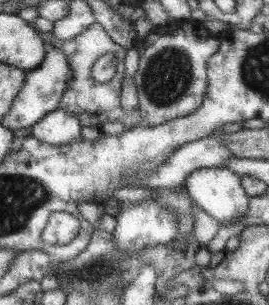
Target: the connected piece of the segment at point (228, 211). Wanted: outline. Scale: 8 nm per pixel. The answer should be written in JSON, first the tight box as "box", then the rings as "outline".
{"box":[184,167,250,226],"outline":[[[211,167],[197,168],[187,176],[184,182],[192,200],[197,202],[206,214],[209,214],[221,226],[234,219],[241,219],[249,210],[250,196],[245,192],[241,184],[240,176],[231,172],[229,168]]]}

